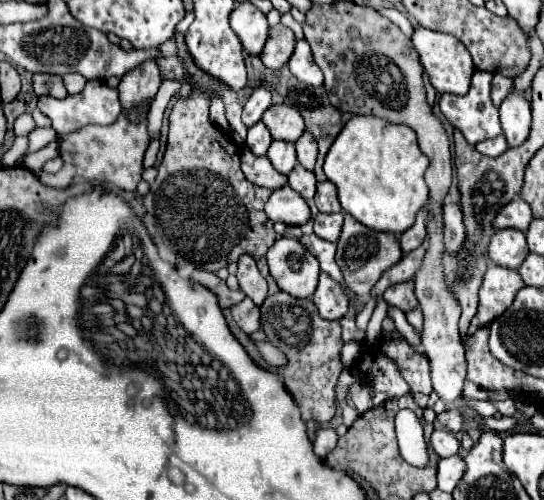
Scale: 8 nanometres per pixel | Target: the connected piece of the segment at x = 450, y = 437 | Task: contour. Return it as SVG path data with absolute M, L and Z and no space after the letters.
M436 429L432 433L432 441L430 441L432 449L440 455L440 457L452 457L458 453L460 449L460 441L456 439L454 433L446 431L446 429Z

